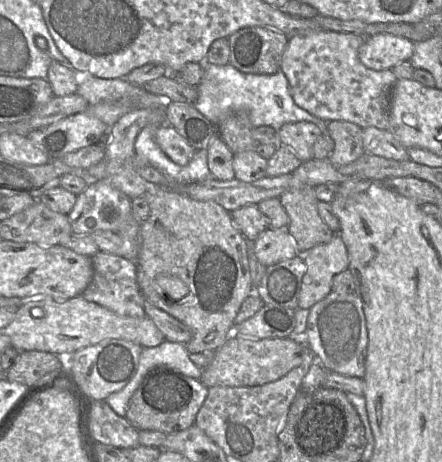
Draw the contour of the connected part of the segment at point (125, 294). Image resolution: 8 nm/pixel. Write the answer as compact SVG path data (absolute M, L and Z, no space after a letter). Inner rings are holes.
M100 250L91 259L93 264L93 277L81 296L121 316L145 317L146 314L143 306L145 299L137 283L136 262L123 256Z

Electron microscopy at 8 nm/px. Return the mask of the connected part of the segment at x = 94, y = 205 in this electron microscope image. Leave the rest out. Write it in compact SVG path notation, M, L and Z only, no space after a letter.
M90 181L68 214L76 235L90 235L98 230L117 232L131 216L132 200L104 181Z

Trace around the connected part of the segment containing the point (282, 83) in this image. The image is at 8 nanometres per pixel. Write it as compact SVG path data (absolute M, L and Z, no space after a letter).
M206 62L203 63L203 69L203 78L196 86L198 99L192 106L213 125L217 126L233 112L246 110L254 128L270 126L278 131L284 124L306 121L326 131L328 122L315 117L294 102L283 72L271 75L247 74L229 64L221 66Z

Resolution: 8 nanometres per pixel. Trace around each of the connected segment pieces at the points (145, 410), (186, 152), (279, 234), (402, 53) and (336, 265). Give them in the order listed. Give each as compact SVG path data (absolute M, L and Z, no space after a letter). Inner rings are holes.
M157 366L142 379L129 401L125 417L137 430L176 433L195 424L197 413L207 394L208 387L200 380L183 375L167 366Z
M162 124L158 127L154 138L166 156L178 165L187 165L194 157L196 150L187 144L183 137L168 124Z
M268 228L252 242L257 260L265 267L295 257L297 249L287 228Z
M386 33L366 37L358 49L361 63L376 71L392 69L400 62L409 61L413 53L413 41Z
M339 235L317 245L303 255L306 272L302 278L298 299L300 309L310 309L332 291L333 277L346 270L349 258L346 246Z

